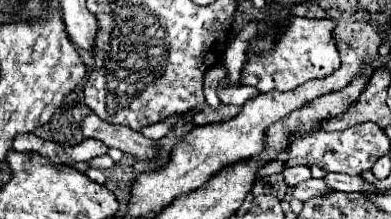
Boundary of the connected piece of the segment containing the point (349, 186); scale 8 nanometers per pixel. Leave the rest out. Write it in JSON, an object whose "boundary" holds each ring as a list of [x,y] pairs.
{"boundary":[[[327,172],[323,182],[329,182],[329,188],[333,190],[341,190],[341,192],[373,192],[373,184],[365,182],[363,178],[359,176],[347,176],[347,174],[333,174],[333,172]]]}

